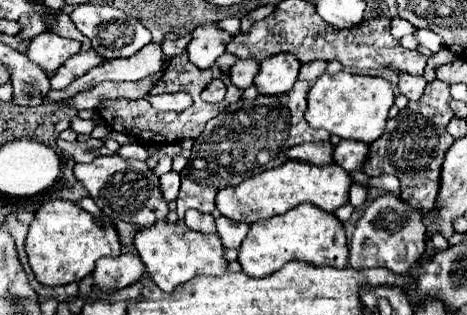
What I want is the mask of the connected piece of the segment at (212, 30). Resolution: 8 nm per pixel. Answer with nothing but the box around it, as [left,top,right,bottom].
[187,22,231,68]

